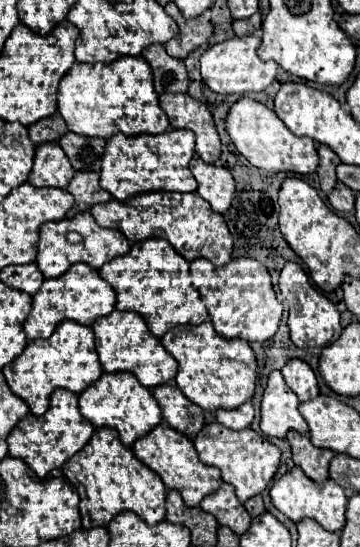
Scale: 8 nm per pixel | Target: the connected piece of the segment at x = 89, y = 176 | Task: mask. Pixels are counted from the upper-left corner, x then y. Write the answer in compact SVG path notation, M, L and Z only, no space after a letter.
M82 171L74 175L74 179L68 185L68 193L72 193L76 199L72 207L74 215L80 211L88 211L92 205L104 203L110 199L110 195L106 197L106 191L100 189L98 181L100 181L100 175L94 171Z

